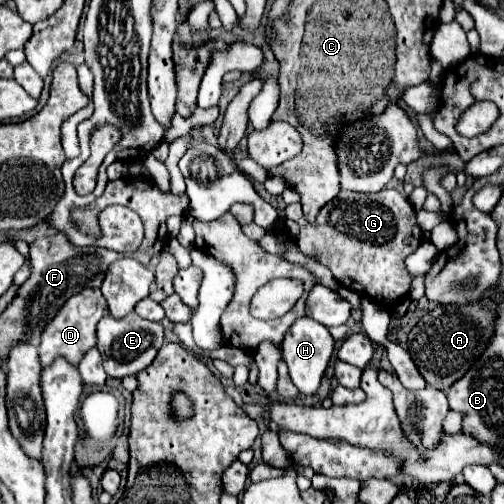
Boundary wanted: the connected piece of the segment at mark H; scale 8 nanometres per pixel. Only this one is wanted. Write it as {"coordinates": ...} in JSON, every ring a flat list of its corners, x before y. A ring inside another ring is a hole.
{"coordinates":[[300,317,294,321,292,329,288,329,284,341,282,341,282,357,288,363,292,383,298,387,302,395,314,395,316,389,320,387,322,375,326,371,326,365,330,361,330,355,334,351,334,339,328,333,324,325,310,317]]}

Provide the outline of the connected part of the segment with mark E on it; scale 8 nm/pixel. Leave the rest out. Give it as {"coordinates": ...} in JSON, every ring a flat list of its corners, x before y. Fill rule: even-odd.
{"coordinates":[[128,313,122,319,114,319,112,315,102,317,98,323,98,349,104,359,104,369,110,377,124,379,128,375,136,375,144,371,156,357,164,343,164,327,160,321,148,321,138,317,136,313]]}

